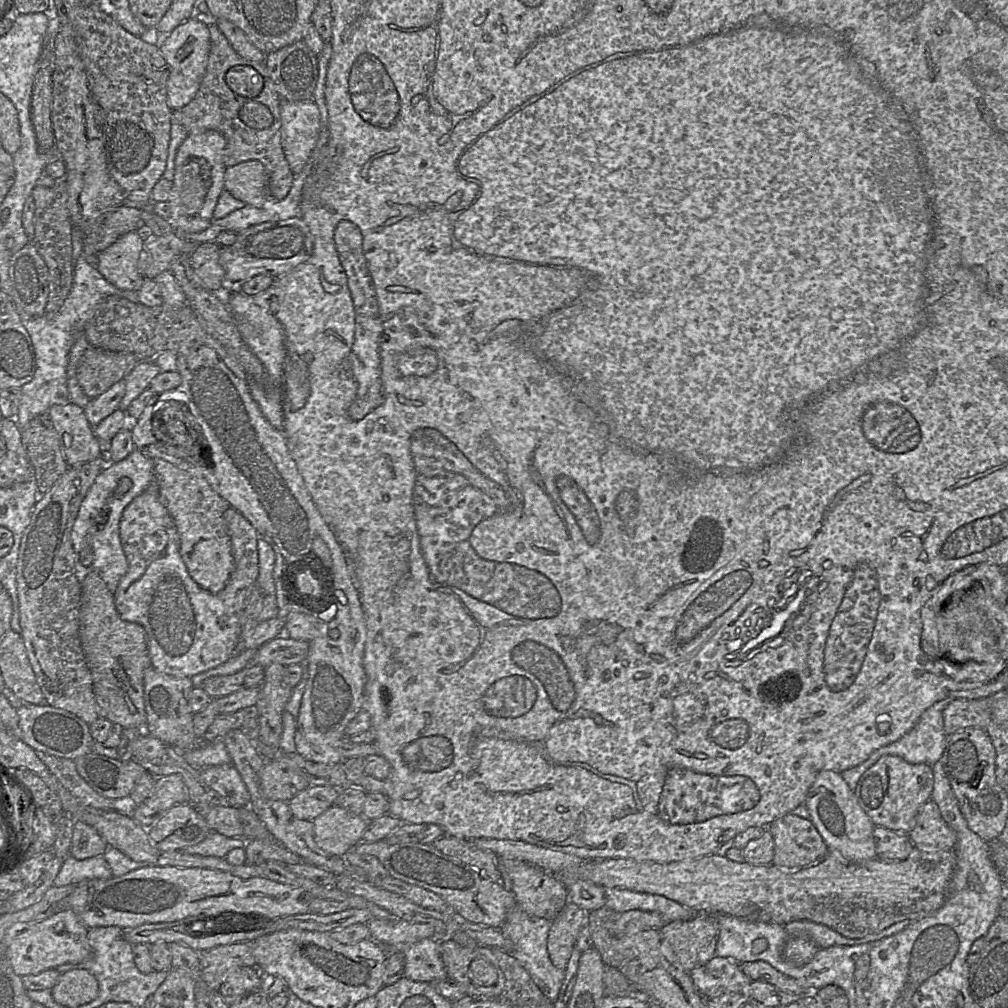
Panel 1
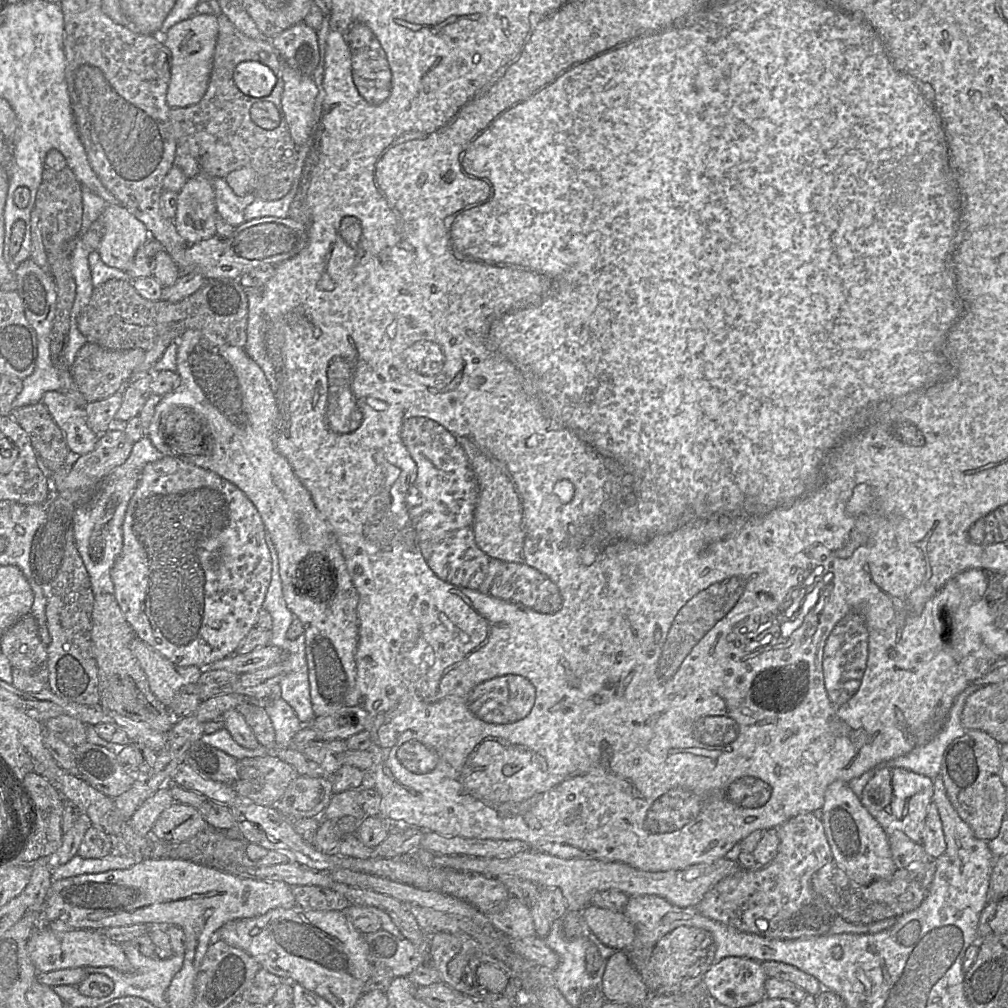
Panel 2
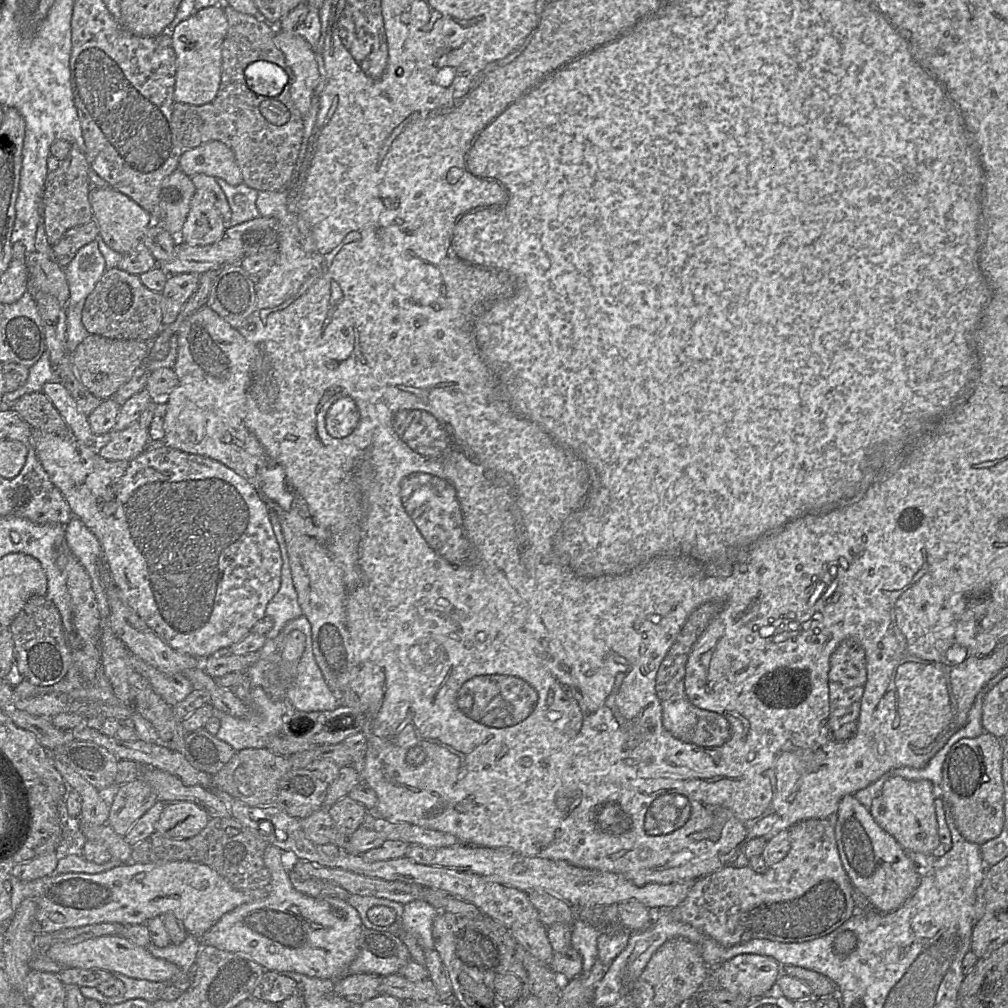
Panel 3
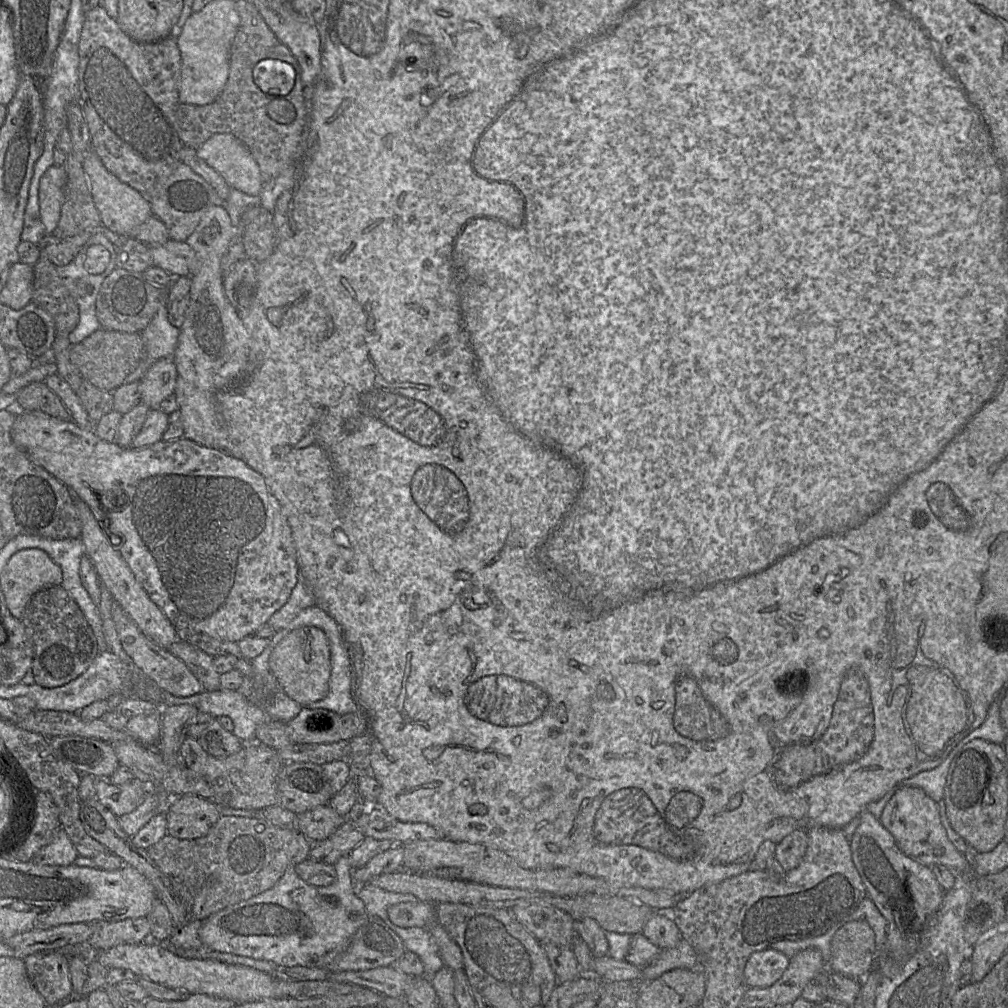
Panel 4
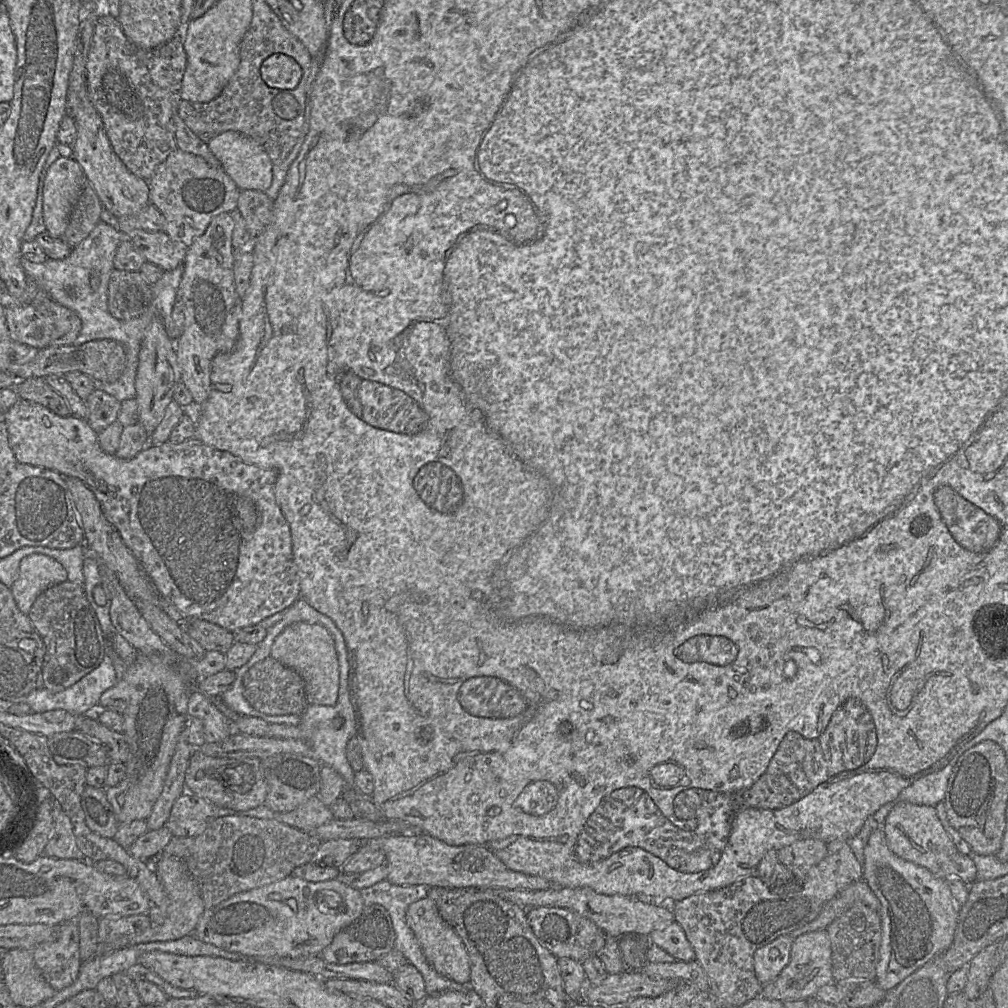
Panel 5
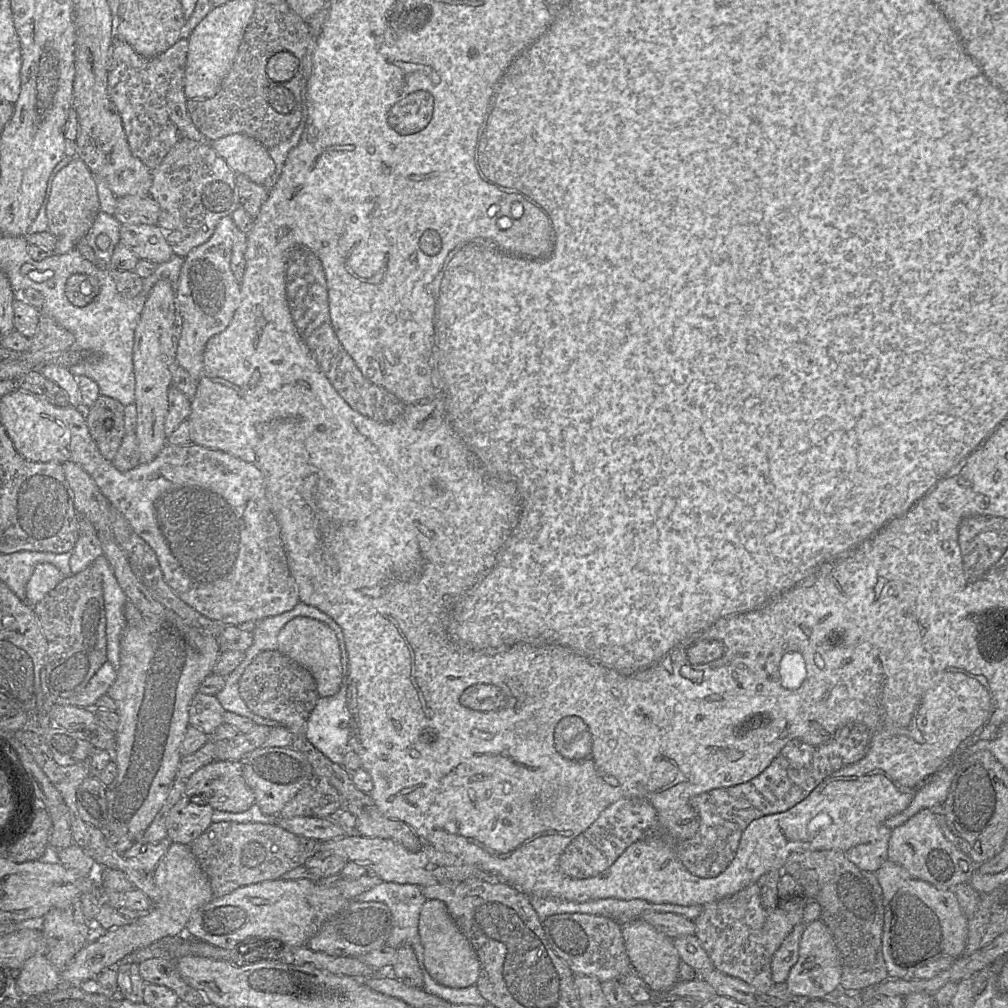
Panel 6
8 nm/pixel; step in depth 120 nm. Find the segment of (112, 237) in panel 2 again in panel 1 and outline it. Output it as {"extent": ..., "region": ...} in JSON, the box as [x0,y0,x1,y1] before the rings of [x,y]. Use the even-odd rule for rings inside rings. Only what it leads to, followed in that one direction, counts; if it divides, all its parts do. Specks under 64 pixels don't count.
{"extent":[97,231,144,291],"region":[[[130,231],[99,252],[97,269],[120,290],[138,291],[144,281],[140,272],[144,233]]]}

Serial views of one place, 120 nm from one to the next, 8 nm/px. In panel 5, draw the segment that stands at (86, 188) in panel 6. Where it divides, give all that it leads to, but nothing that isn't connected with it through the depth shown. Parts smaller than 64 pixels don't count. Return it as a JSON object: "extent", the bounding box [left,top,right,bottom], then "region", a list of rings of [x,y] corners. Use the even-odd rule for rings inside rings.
{"extent":[43,157,87,238],"region":[[[59,157],[49,168],[43,188],[43,220],[46,231],[56,238],[64,234],[74,205],[87,180],[79,163],[74,158]]]}

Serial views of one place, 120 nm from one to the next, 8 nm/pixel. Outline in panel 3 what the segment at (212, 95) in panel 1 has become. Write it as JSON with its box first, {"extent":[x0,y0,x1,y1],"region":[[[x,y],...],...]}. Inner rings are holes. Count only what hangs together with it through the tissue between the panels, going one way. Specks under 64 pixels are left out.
{"extent":[172,5,303,191],"region":[[[229,5],[224,12],[228,29],[222,44],[218,92],[210,103],[200,106],[174,102],[172,122],[175,134],[184,150],[212,140],[223,142],[234,152],[245,185],[257,191],[279,191],[285,189],[291,180],[303,137],[303,117],[290,95],[294,74],[275,43],[276,29],[273,25],[240,13]],[[257,61],[274,63],[288,74],[289,80],[278,96],[265,97],[248,87],[244,70]]]}

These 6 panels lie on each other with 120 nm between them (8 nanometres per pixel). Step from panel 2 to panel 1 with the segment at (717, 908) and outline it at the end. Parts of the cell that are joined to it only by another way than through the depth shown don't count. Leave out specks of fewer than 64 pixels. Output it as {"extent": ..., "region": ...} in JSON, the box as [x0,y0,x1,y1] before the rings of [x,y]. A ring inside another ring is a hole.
{"extent":[769,813,830,869],"region":[[[793,813],[769,825],[774,839],[772,864],[782,869],[802,869],[823,860],[830,852],[814,824]]]}

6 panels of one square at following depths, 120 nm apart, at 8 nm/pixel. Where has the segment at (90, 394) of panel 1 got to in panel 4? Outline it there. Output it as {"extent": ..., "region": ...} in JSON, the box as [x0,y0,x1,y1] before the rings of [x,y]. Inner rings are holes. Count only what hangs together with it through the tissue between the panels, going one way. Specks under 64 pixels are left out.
{"extent":[69,329,144,392],"region":[[[100,329],[77,344],[70,344],[69,360],[93,386],[113,392],[144,356],[144,343],[140,333]]]}

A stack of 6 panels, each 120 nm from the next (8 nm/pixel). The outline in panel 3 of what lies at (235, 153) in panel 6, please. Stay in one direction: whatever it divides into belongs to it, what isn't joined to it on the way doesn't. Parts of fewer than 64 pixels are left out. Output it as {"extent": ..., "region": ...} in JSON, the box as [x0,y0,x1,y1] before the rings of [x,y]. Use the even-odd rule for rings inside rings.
{"extent":[178,140,243,186],"region":[[[218,140],[184,150],[179,159],[178,168],[189,177],[202,173],[220,178],[233,186],[243,183],[242,172],[234,152]]]}

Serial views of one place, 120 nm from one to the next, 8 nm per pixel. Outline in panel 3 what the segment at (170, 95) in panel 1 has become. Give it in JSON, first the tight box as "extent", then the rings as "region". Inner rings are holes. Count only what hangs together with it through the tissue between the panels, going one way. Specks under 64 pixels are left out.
{"extent":[171,5,227,106],"region":[[[216,5],[194,10],[171,32],[172,47],[176,56],[174,102],[200,106],[215,98],[221,80],[222,44],[227,29],[225,12]]]}

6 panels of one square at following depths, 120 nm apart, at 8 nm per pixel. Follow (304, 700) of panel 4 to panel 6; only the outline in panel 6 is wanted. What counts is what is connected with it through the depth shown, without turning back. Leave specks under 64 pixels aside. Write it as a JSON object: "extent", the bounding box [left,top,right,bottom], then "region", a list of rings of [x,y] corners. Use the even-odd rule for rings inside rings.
{"extent":[278,617,342,697],"region":[[[296,617],[280,631],[278,651],[306,668],[314,677],[319,697],[331,697],[341,687],[342,666],[339,642],[333,630],[325,623],[307,617]]]}

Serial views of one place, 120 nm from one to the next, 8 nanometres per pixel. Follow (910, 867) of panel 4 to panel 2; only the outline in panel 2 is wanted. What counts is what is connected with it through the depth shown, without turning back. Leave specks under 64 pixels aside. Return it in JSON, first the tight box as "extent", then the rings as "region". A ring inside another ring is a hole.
{"extent":[819,780,897,885],"region":[[[838,780],[827,787],[819,817],[824,826],[833,861],[855,883],[869,885],[887,880],[897,871],[887,833],[863,806],[847,782]]]}

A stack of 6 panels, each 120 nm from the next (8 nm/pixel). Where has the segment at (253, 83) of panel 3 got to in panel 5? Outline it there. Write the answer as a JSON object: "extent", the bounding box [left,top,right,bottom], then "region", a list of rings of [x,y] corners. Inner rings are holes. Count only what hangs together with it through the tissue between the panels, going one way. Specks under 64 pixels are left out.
{"extent":[260,53,302,90],"region":[[[275,53],[262,62],[260,75],[270,88],[292,90],[300,82],[302,69],[292,57]]]}

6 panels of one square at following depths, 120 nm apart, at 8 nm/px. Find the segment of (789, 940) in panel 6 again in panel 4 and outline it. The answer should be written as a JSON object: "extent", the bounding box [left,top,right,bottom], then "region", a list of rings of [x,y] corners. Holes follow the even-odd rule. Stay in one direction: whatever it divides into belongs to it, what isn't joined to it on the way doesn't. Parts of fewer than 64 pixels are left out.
{"extent":[744,948,790,988],"region":[[[767,948],[749,957],[744,979],[748,988],[765,988],[775,983],[789,965],[790,959],[783,953]]]}

